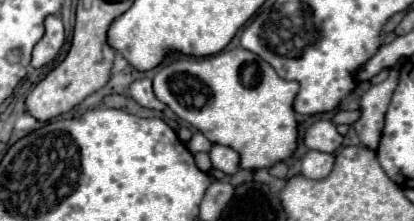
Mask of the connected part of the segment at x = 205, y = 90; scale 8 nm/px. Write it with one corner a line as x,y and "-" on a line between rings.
242,47
204,59
172,61
156,73
154,93
212,143
232,147
240,155
242,169
270,169
296,151
298,119
292,105
298,95
298,83
280,79
264,59

